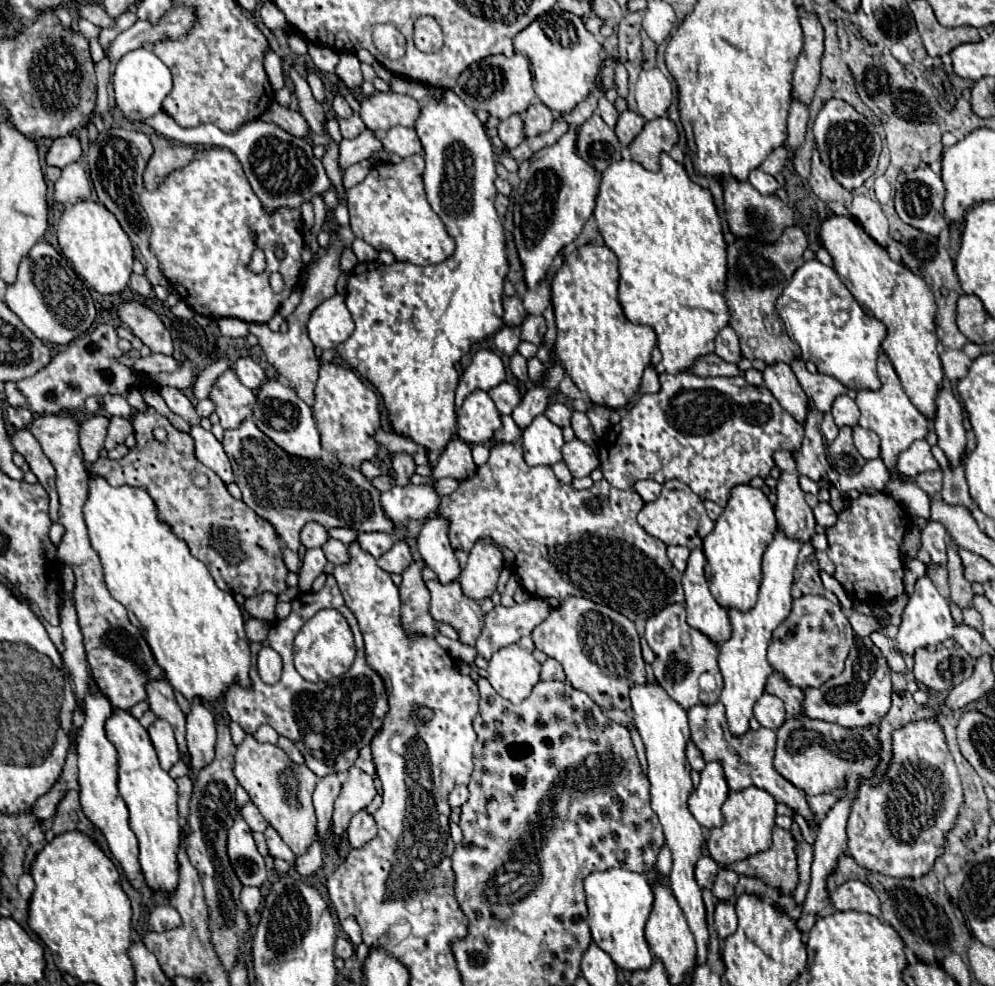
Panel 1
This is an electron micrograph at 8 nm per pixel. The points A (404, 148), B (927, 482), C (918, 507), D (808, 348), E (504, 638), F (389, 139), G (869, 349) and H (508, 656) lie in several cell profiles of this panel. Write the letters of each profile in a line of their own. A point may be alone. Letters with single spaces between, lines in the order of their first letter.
A F
B
C
D G
E
H

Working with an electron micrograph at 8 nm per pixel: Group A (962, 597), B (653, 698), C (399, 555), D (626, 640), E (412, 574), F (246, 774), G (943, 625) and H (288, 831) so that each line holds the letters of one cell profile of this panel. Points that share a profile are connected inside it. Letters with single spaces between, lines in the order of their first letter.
A
B
C
D
E
F H
G

